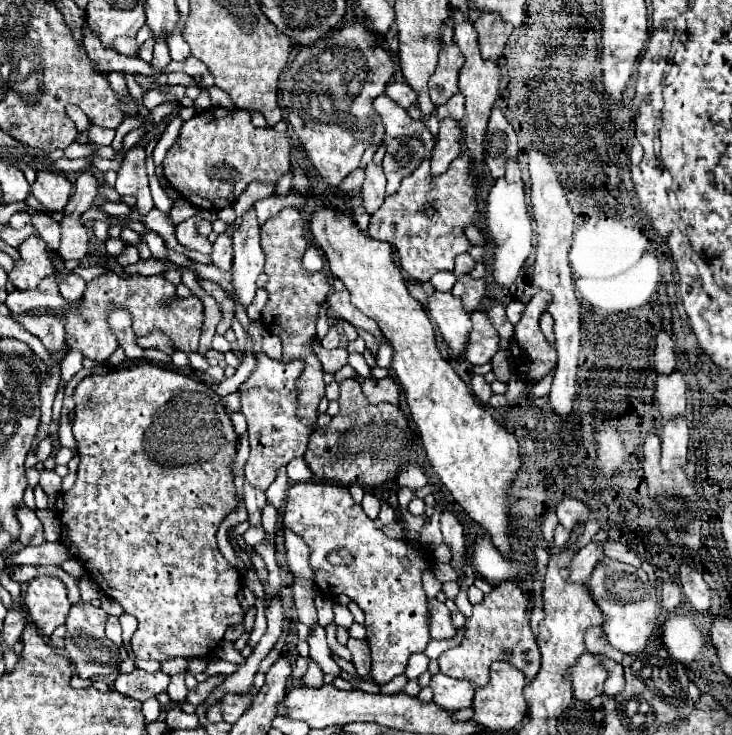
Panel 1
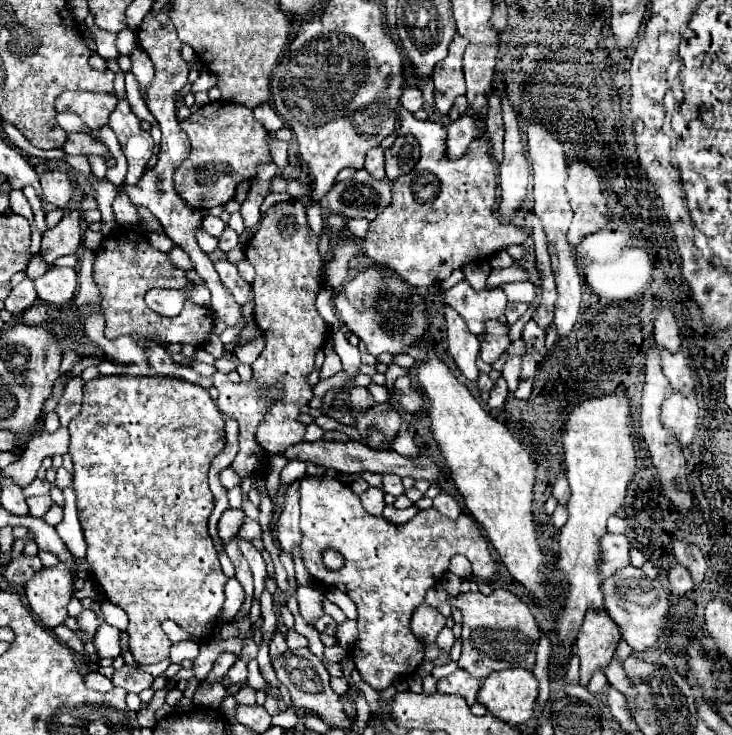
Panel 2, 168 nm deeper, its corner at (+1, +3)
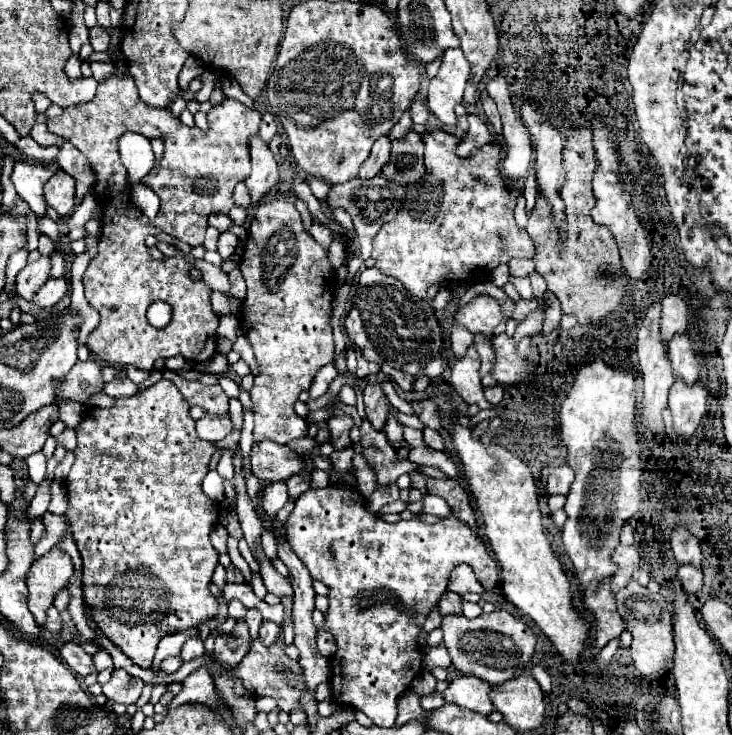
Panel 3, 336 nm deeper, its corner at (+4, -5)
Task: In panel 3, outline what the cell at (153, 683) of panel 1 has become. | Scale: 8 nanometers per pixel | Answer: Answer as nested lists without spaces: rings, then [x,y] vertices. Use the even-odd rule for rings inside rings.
[[[114,670],[110,682],[102,686],[102,692],[106,694],[108,700],[128,706],[128,704],[136,704],[136,700],[142,694],[142,688],[144,682],[140,678],[134,678],[124,670]]]

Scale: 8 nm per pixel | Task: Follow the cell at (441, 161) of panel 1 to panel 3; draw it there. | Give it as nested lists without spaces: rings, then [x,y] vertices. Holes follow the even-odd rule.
[[[470,114],[470,116],[468,116],[468,124],[470,124],[468,134],[466,134],[466,136],[462,138],[462,142],[456,146],[456,154],[462,156],[462,158],[472,156],[480,146],[484,146],[484,144],[488,144],[488,142],[494,140],[490,128],[488,128],[478,116]]]

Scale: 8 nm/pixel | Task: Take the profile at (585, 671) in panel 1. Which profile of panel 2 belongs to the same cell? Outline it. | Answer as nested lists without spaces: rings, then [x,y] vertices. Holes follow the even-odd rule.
[[[589,608],[575,642],[581,664],[581,686],[589,684],[589,678],[597,668],[605,668],[611,662],[619,640],[621,632],[605,608]]]

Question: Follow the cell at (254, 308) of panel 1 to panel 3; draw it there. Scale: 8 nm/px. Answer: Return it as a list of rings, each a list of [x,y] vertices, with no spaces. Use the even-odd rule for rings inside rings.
[[[226,314],[220,316],[220,326],[218,326],[218,336],[236,340],[236,326],[238,326],[238,318],[234,314]]]

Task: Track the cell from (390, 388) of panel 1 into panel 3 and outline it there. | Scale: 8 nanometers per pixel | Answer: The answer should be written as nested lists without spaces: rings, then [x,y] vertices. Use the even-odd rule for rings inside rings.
[[[410,400],[410,406],[414,410],[414,414],[430,428],[440,430],[440,418],[438,418],[438,410],[430,400]]]

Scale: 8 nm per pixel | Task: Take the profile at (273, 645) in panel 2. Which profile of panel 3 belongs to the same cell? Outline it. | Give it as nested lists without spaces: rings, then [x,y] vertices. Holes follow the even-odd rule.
[[[262,622],[260,626],[260,642],[264,646],[272,646],[278,638],[280,638],[280,626],[274,624],[274,622]]]

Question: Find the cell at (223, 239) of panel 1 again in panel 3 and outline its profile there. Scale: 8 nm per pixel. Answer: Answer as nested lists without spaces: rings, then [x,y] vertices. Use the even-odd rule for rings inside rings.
[[[222,232],[222,234],[220,234],[218,254],[220,254],[222,258],[230,258],[230,256],[234,254],[236,246],[238,246],[238,238],[236,238],[234,234],[230,234],[230,232]]]

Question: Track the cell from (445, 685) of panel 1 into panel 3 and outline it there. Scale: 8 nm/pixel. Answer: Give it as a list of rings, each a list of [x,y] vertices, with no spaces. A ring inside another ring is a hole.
[[[458,676],[448,684],[448,688],[442,694],[444,700],[450,704],[458,704],[480,714],[490,714],[494,706],[488,698],[488,692],[490,684],[486,684],[484,680],[478,680],[476,676]]]

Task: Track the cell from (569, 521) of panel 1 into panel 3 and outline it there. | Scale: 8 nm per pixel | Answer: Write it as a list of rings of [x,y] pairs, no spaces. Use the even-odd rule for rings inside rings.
[[[560,466],[548,476],[548,484],[546,484],[548,494],[566,496],[570,492],[572,482],[574,482],[574,472],[570,472],[570,468],[566,468],[566,466]]]

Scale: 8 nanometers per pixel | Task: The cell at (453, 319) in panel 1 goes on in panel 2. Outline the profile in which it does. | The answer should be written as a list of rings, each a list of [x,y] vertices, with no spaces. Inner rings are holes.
[[[445,306],[445,320],[447,320],[449,354],[453,356],[461,374],[467,380],[477,382],[479,370],[475,366],[475,358],[479,354],[479,338],[467,330],[465,322],[461,320],[461,316],[451,306]]]

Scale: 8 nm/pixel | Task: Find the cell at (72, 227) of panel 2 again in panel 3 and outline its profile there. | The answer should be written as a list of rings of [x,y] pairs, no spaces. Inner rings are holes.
[[[52,254],[40,256],[38,262],[26,264],[16,276],[16,290],[24,300],[32,300],[34,292],[38,292],[38,288],[50,278],[50,258]]]

